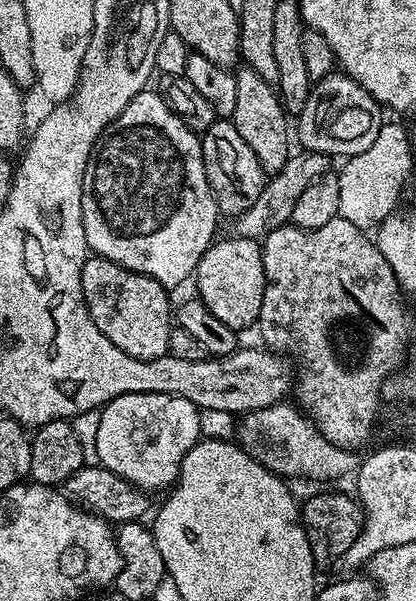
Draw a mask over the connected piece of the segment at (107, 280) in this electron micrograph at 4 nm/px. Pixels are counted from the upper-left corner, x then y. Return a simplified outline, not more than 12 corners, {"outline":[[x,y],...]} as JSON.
{"outline":[[107,258],[82,265],[96,328],[136,360],[170,353],[172,302]]}

